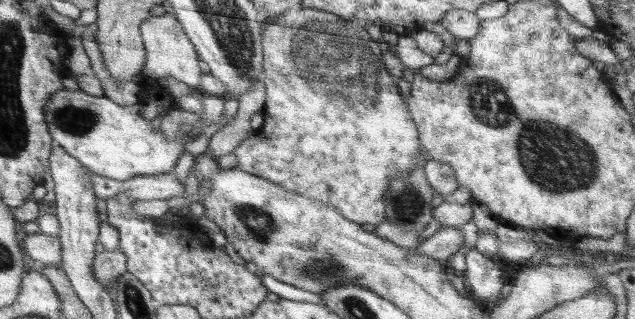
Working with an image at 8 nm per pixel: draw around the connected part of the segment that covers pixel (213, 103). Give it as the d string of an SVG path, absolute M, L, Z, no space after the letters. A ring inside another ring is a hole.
M66 89L59 91L56 94L51 95L50 102L46 105L46 120L50 134L52 135L54 142L60 145L66 152L71 153L76 157L85 168L92 171L92 173L98 174L102 177L109 177L118 181L124 181L130 178L134 178L138 174L140 175L154 175L164 174L164 172L172 171L176 166L176 162L179 157L184 154L185 145L188 142L196 140L202 127L208 127L212 123L217 123L224 113L224 98L218 95L200 95L202 100L202 107L204 108L204 114L200 117L200 122L192 126L180 126L180 133L182 136L178 139L168 140L166 136L163 136L161 130L152 130L151 121L144 119L139 111L141 107L139 105L120 106L116 104L115 100L108 99L105 95L102 97L96 97L88 95L82 90L73 91Z

